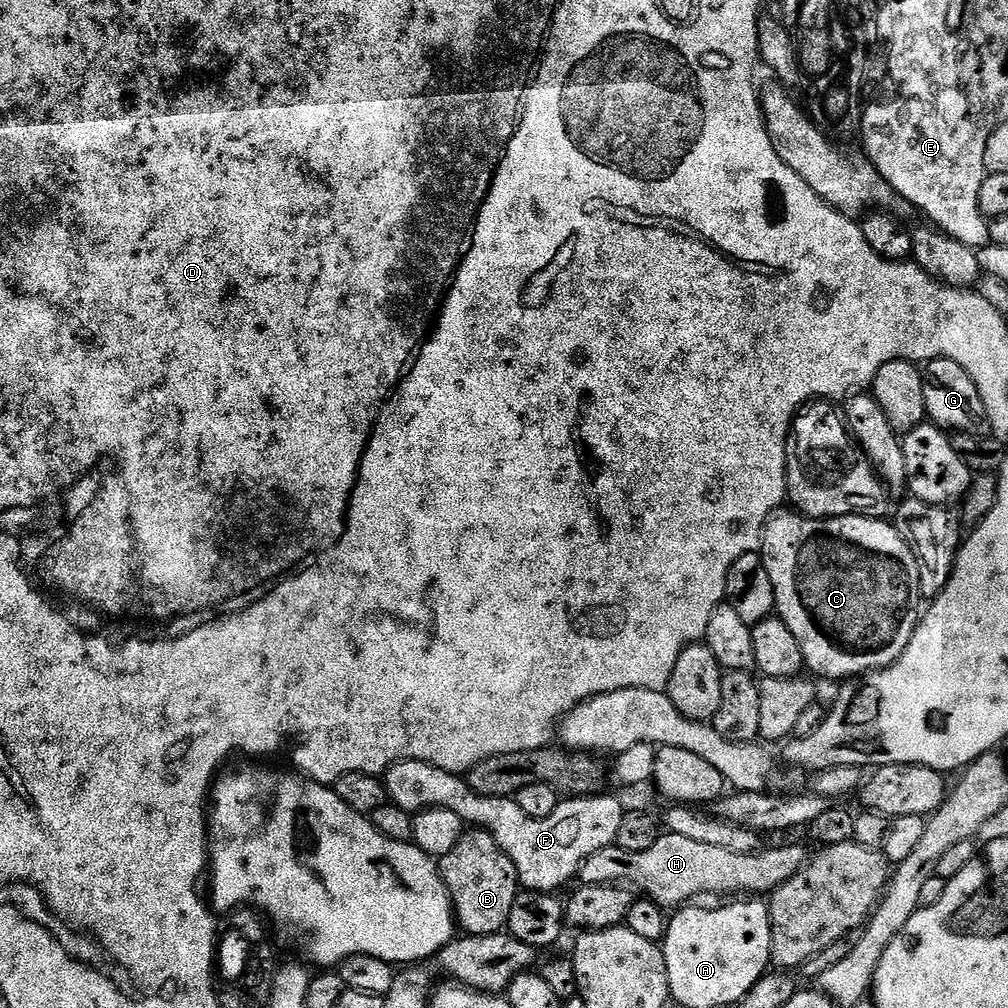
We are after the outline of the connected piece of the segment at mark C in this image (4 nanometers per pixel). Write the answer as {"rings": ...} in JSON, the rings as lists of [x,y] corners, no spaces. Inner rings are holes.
{"rings":[[[781,510],[764,525],[764,542],[759,553],[766,562],[770,582],[774,582],[775,615],[798,638],[809,673],[847,682],[869,672],[880,672],[896,663],[916,633],[922,615],[918,562],[905,533],[899,532],[895,523],[870,516],[810,520],[795,510]]]}

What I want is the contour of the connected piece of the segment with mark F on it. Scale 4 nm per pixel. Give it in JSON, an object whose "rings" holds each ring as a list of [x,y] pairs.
{"rings":[[[399,760],[392,765],[382,776],[384,788],[388,792],[391,804],[413,814],[423,812],[425,808],[445,808],[454,810],[458,818],[462,818],[465,825],[484,828],[496,839],[496,845],[514,862],[518,870],[521,889],[530,892],[559,893],[563,884],[568,884],[577,879],[584,860],[590,858],[604,847],[615,845],[618,838],[618,826],[622,826],[622,818],[626,811],[612,796],[596,796],[593,800],[585,798],[564,798],[559,806],[550,814],[550,818],[530,818],[525,814],[522,806],[518,806],[515,798],[503,796],[502,798],[490,798],[477,792],[473,792],[467,779],[463,775],[447,772],[438,766],[430,766],[426,762],[414,762],[413,760]]]}

